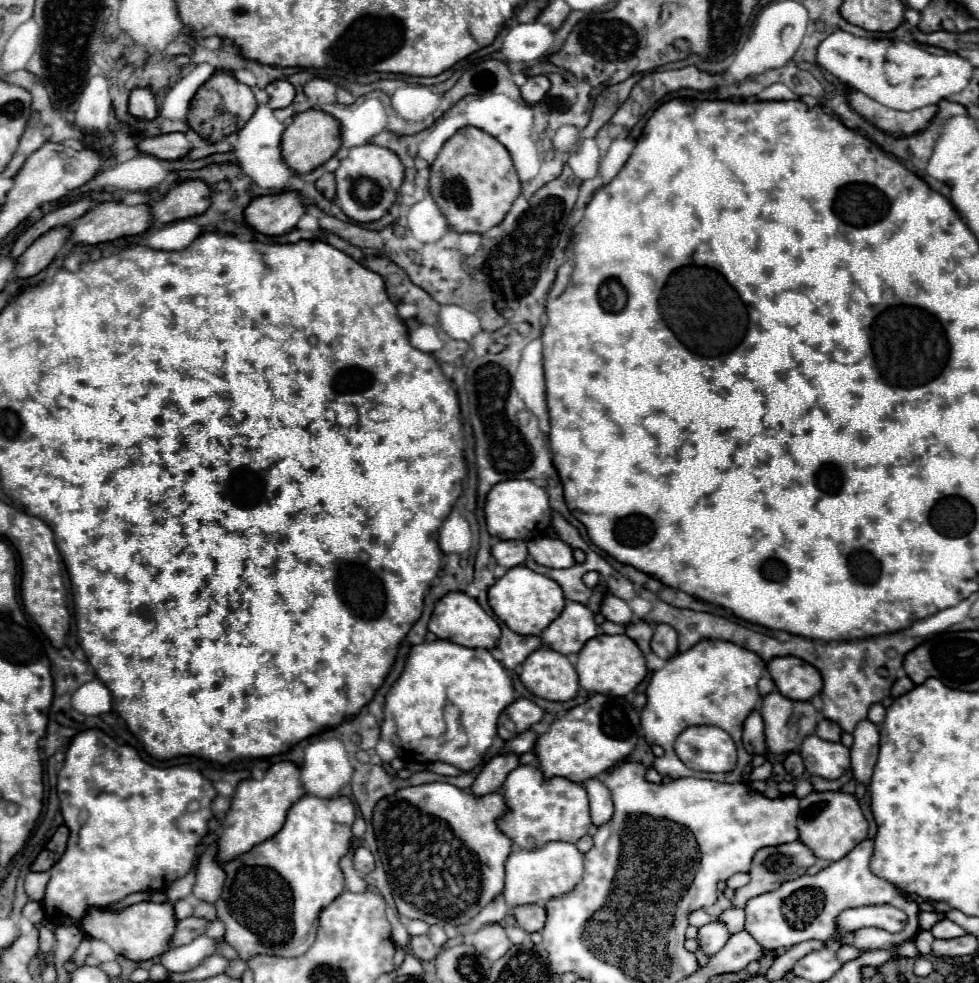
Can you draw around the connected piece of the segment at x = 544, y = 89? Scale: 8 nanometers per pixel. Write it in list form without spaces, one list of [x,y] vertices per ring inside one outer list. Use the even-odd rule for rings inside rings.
[[[538,75],[538,77],[528,77],[528,81],[520,87],[520,93],[522,93],[524,103],[536,105],[548,93],[548,89],[550,89],[550,81]]]

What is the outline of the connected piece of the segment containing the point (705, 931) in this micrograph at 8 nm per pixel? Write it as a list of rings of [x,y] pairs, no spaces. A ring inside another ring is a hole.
[[[712,921],[698,929],[698,943],[706,955],[718,953],[724,947],[724,943],[728,941],[728,937],[730,937],[730,933],[722,921]]]

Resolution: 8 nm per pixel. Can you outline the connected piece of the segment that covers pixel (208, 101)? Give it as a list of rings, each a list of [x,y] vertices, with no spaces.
[[[216,71],[194,95],[192,107],[188,113],[188,125],[202,139],[216,143],[216,141],[236,133],[238,129],[242,129],[248,123],[248,119],[254,115],[254,111],[256,111],[256,99],[254,99],[252,89],[238,83],[230,73]]]

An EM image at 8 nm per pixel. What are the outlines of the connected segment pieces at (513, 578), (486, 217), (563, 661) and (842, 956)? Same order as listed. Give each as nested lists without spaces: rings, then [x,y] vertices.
[[[518,565],[500,577],[488,591],[488,603],[496,617],[518,635],[540,635],[564,609],[564,593],[554,579]]]
[[[462,127],[430,165],[428,189],[456,233],[484,235],[504,221],[522,187],[506,147],[476,127]]]
[[[548,647],[536,649],[522,663],[520,681],[524,687],[548,701],[570,701],[578,693],[578,675],[566,655]]]
[[[842,945],[838,951],[836,951],[836,957],[840,959],[840,963],[846,963],[846,961],[852,961],[852,959],[856,959],[856,957],[860,957],[862,953],[858,951],[858,949],[854,949],[854,947],[850,947],[850,945]]]

